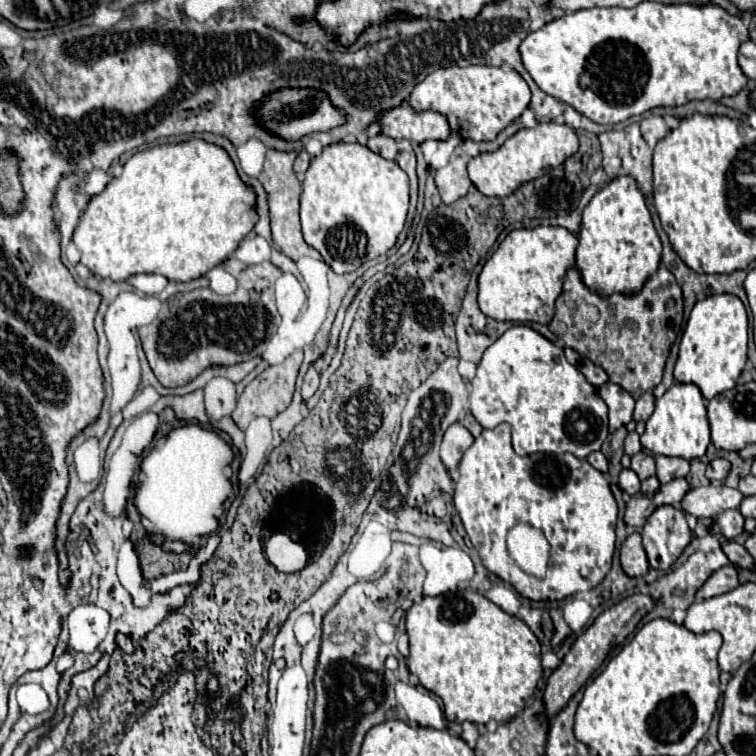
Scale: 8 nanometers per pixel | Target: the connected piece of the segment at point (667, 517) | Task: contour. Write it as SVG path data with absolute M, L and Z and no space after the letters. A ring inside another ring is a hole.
M673 505L657 507L647 519L641 535L649 565L663 571L673 565L693 537L685 513Z

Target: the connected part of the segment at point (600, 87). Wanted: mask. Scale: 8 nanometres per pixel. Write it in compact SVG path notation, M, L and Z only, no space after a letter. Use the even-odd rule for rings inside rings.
M639 3L633 9L625 9L625 7L593 7L593 9L583 9L583 11L575 11L575 13L565 13L563 17L543 25L539 31L527 35L527 39L521 43L519 51L523 57L523 65L525 69L531 73L531 77L535 79L535 83L547 93L553 95L555 99L561 99L563 103L569 103L571 107L575 107L581 115L585 115L587 119L601 123L601 125L613 125L613 123L621 123L633 115L641 115L653 107L661 107L661 105L685 105L687 101L699 101L699 99L721 99L721 97L731 97L737 95L741 89L745 89L747 85L747 77L741 71L739 63L737 63L737 53L741 43L749 41L749 29L743 23L743 19L723 11L719 5L663 5L663 3ZM589 71L589 85L581 85L581 77L583 73Z

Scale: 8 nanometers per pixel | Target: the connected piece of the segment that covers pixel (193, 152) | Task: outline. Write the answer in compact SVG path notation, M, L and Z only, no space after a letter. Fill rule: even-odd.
M189 139L135 153L123 165L123 173L113 177L111 183L89 201L73 241L81 251L81 263L89 267L93 275L125 281L137 273L159 273L169 281L191 281L225 263L243 237L255 227L257 219L257 195L251 185L241 181L227 151L203 139Z

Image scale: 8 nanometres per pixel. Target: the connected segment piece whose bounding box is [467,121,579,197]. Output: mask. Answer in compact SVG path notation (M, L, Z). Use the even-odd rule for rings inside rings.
M539 121L533 129L519 129L497 151L481 153L475 159L471 159L471 163L467 165L467 171L471 171L471 181L483 195L507 197L519 185L533 181L545 175L549 169L555 169L557 165L561 165L577 149L579 149L579 139L575 135L575 129L555 121L543 121L543 123Z

